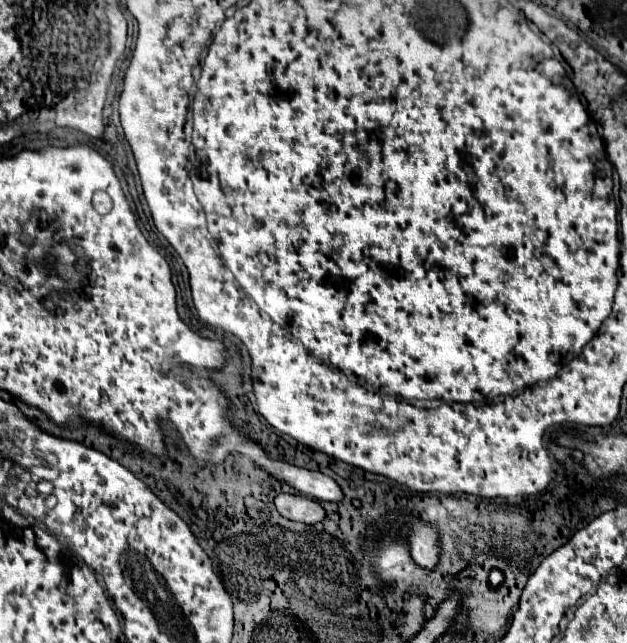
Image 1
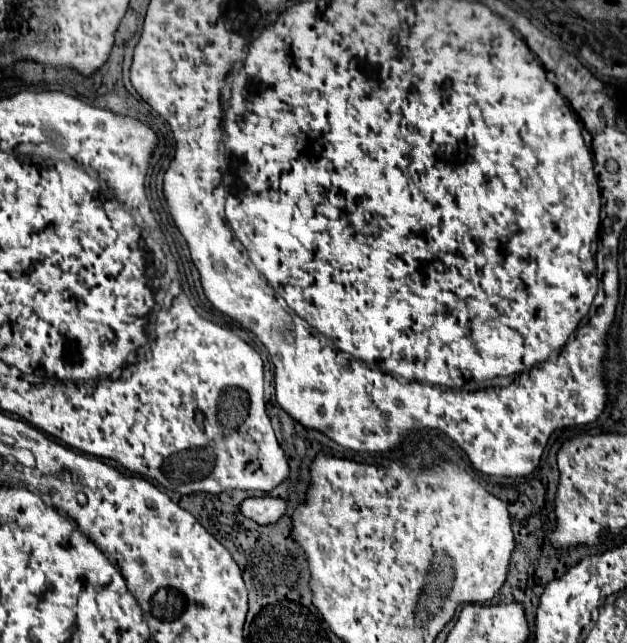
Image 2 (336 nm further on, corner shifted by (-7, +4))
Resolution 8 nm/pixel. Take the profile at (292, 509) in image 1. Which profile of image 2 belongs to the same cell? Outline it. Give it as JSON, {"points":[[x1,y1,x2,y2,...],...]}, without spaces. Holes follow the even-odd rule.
{"points":[[265,495,265,497,251,497,251,499,245,499,241,503,241,511,261,523,261,525,269,525,269,523,277,523,283,515,285,515,285,499,281,497,271,497,271,495]]}

